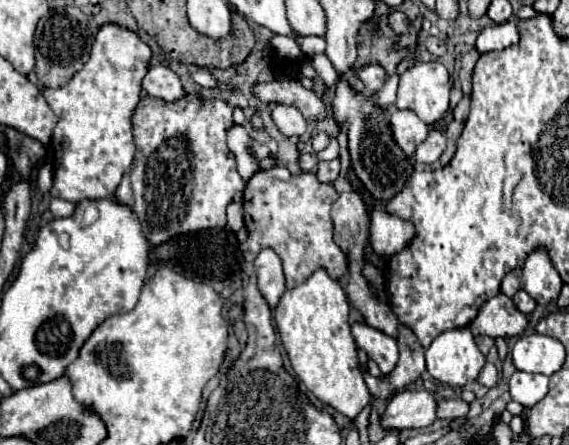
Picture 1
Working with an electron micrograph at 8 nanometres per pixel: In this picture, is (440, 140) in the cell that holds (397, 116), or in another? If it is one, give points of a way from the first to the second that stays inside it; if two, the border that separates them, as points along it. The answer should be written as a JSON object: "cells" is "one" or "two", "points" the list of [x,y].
{"cells":"two","points":[[413,160],[416,155],[416,149],[418,148],[418,145],[420,145],[420,143],[422,143],[422,141],[426,139],[431,128]]}

